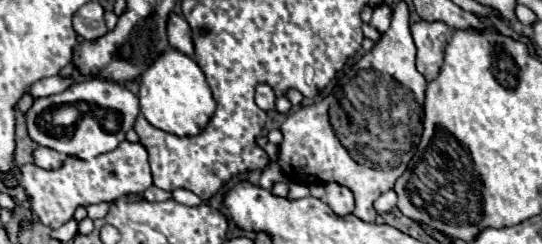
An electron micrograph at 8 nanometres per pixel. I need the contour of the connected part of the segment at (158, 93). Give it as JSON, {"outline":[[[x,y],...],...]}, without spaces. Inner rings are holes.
{"outline":[[[168,49],[166,53],[162,53],[154,61],[154,65],[146,73],[142,73],[138,99],[140,99],[140,111],[150,125],[178,137],[186,135],[192,137],[202,133],[216,109],[216,101],[212,97],[204,73],[200,71],[200,67],[192,57],[176,49]]]}

